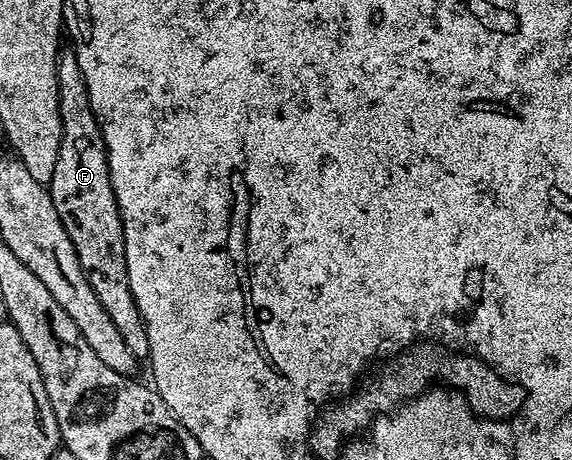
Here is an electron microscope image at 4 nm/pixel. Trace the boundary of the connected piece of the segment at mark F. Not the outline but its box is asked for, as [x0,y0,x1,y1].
[47,50,149,361]

